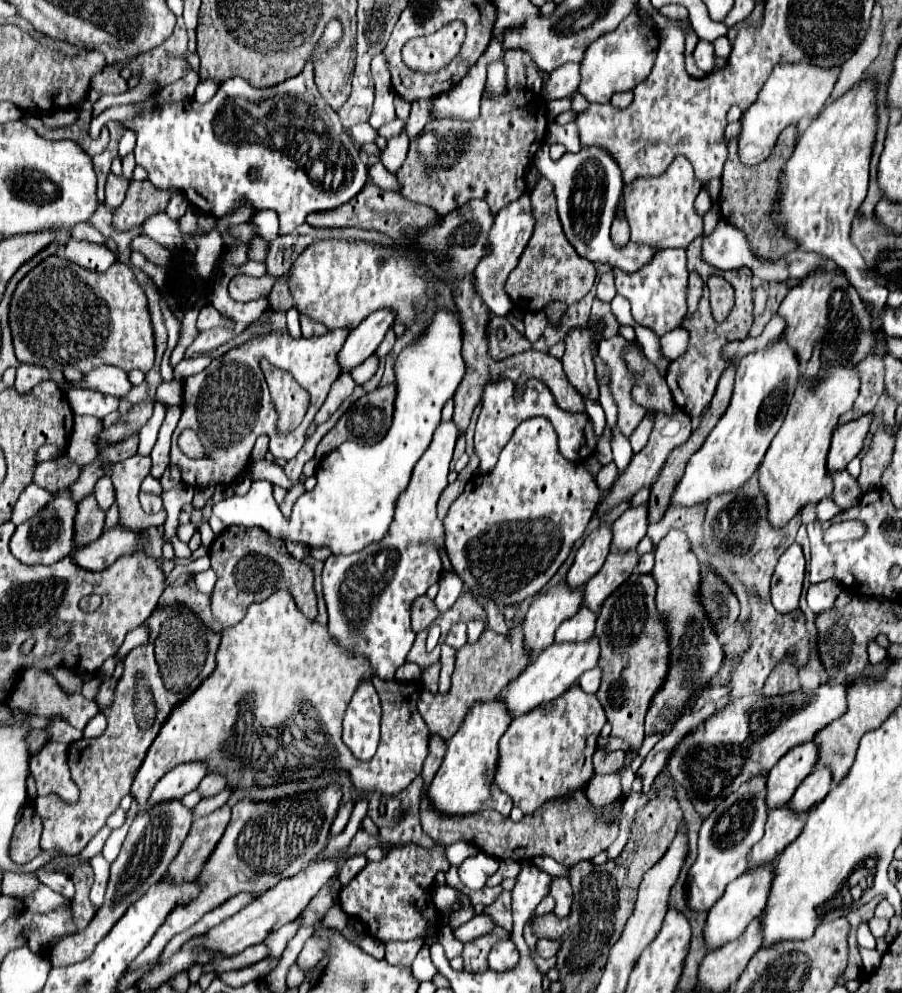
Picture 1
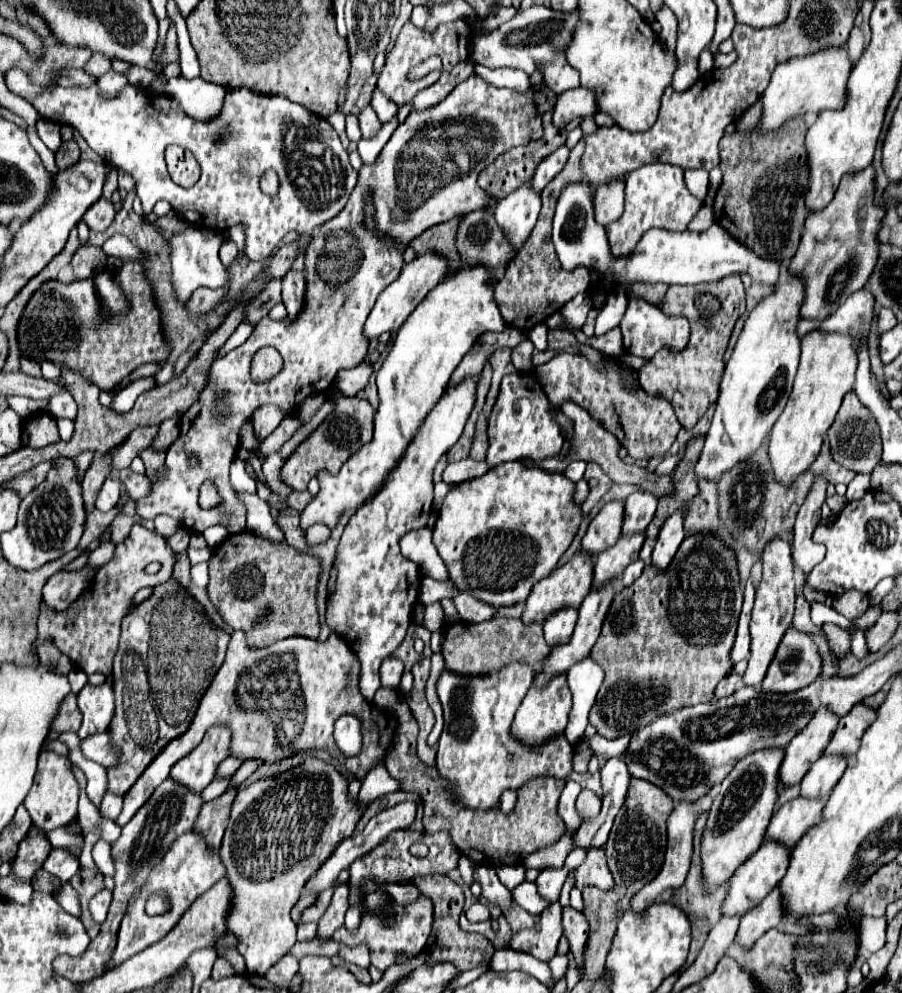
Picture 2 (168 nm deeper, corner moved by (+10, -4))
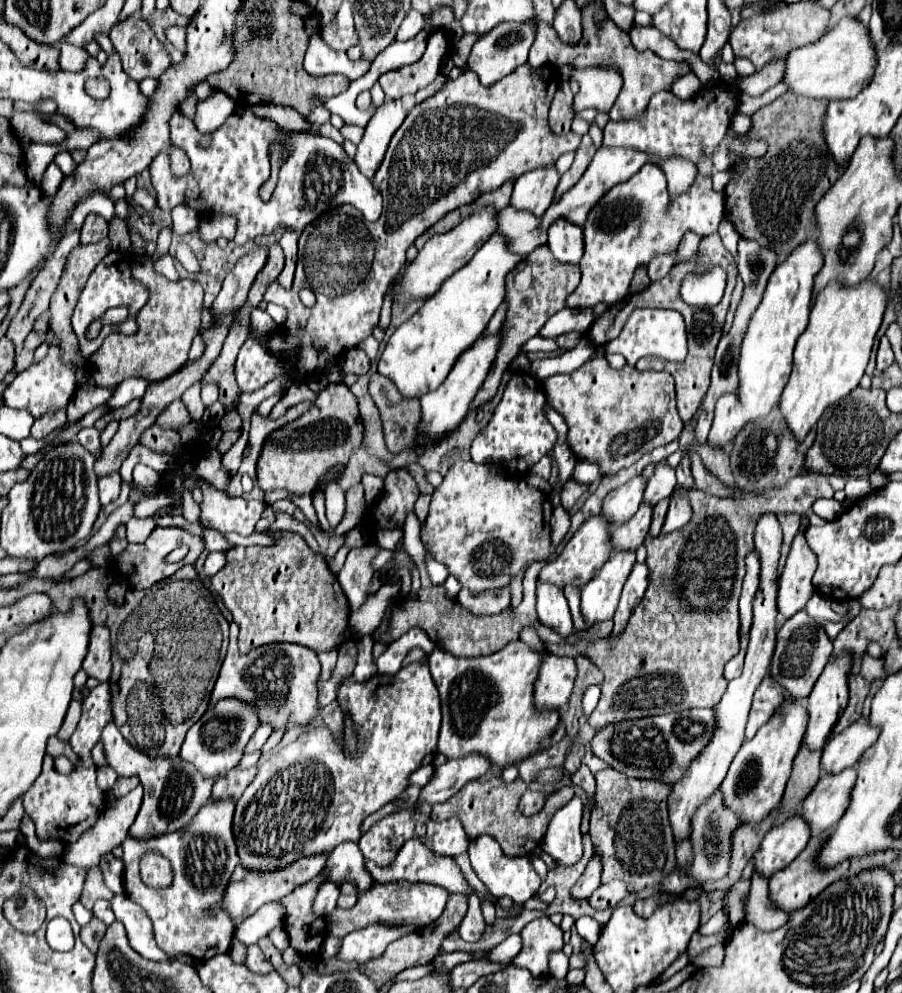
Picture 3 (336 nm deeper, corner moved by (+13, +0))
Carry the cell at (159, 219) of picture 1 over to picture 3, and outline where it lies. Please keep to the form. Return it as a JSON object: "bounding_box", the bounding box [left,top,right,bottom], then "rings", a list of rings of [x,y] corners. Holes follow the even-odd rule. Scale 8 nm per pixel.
{"bounding_box":[199,217,235,245],"rings":[[[207,217],[207,219],[201,219],[199,221],[199,239],[209,245],[213,241],[217,241],[219,237],[225,237],[225,239],[233,239],[235,235],[235,227],[233,227],[233,219],[227,217]]]}

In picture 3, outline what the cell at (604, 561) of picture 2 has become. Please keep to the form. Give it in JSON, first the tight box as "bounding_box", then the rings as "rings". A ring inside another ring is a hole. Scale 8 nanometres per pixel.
{"bounding_box":[611,503,651,551],"rings":[[[643,503],[625,525],[615,527],[611,531],[613,551],[635,551],[645,541],[649,523],[651,523],[651,505]]]}

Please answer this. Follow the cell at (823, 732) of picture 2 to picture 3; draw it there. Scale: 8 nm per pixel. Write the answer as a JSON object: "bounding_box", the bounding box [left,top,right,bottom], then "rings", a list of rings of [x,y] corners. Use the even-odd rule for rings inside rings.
{"bounding_box":[801,655,851,751],"rings":[[[841,655],[837,657],[835,661],[829,661],[825,665],[825,671],[821,673],[821,677],[817,679],[813,691],[809,693],[807,697],[807,727],[805,727],[805,735],[803,735],[803,741],[801,741],[801,747],[803,749],[809,749],[809,751],[819,751],[825,747],[831,731],[833,731],[833,725],[837,723],[841,711],[845,709],[847,705],[847,675],[849,675],[849,667],[851,667],[851,659],[849,655]]]}

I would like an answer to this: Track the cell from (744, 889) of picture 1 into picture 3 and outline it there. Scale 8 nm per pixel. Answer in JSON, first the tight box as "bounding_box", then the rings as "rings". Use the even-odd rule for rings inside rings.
{"bounding_box":[753,817,809,877],"rings":[[[789,817],[783,825],[773,827],[753,853],[755,873],[771,877],[785,869],[807,845],[809,825],[801,817]]]}

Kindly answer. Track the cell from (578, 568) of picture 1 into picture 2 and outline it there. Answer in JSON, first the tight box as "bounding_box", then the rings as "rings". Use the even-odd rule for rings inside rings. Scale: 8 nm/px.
{"bounding_box":[582,499,624,555],"rings":[[[620,499],[608,501],[592,519],[582,539],[582,549],[590,551],[592,555],[598,555],[600,551],[612,547],[622,537],[622,521],[624,521],[624,501]]]}

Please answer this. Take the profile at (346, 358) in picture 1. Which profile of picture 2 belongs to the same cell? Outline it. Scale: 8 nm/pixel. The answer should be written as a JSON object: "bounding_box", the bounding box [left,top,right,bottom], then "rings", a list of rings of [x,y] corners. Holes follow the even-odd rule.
{"bounding_box":[364,253,448,341],"rings":[[[424,253],[424,255],[418,255],[412,263],[406,263],[402,267],[400,277],[380,293],[372,313],[368,315],[364,335],[372,341],[380,337],[384,331],[398,331],[402,323],[408,319],[408,315],[424,301],[428,291],[432,291],[446,275],[448,275],[448,257],[440,253]]]}

